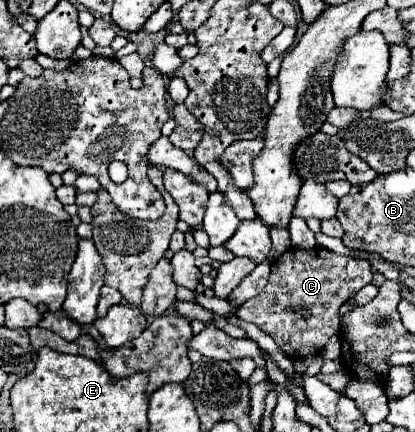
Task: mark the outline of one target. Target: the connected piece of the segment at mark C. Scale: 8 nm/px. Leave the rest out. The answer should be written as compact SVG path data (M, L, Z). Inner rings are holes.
M313 247L309 251L289 249L271 263L267 293L259 293L243 303L237 317L247 323L255 323L261 331L271 335L279 349L291 359L299 359L309 353L317 355L325 343L339 333L339 307L359 289L369 285L371 279L373 271L365 259L337 255L323 247ZM297 307L309 307L311 317L301 317L301 313L295 311Z

